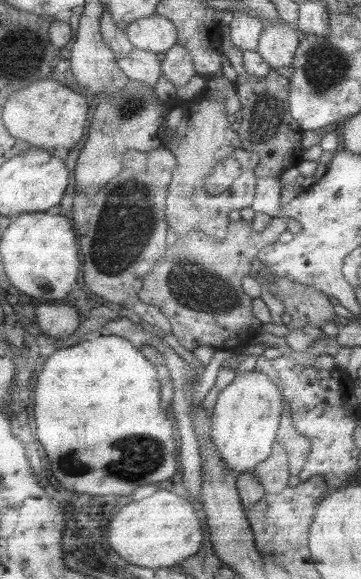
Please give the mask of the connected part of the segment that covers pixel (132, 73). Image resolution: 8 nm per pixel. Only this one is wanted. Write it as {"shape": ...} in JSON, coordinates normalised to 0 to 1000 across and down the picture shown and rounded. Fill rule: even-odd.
{"shape":[[[366,83],[357,93],[319,100],[319,105],[357,138],[427,150],[443,130],[443,105],[427,92]]]}

